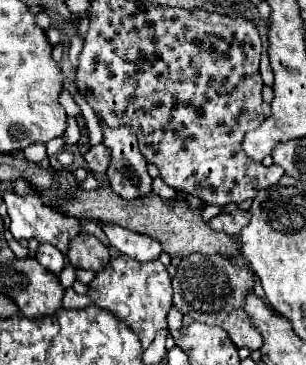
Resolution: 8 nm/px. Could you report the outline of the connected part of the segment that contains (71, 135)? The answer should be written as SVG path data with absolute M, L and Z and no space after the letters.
M68 116L67 128L64 134L64 147L69 145L76 145L80 138L80 129L74 117Z

